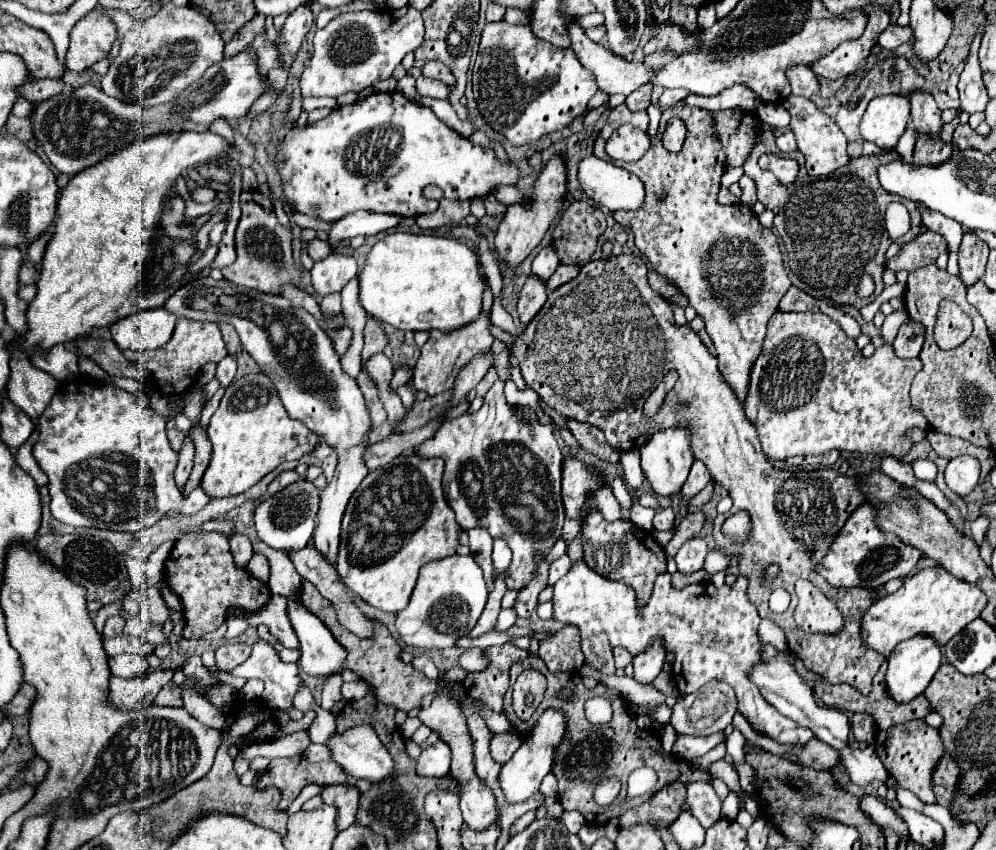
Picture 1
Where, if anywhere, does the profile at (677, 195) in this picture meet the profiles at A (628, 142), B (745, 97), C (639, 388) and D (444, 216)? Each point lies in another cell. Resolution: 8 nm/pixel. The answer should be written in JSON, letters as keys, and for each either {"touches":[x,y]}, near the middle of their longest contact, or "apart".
{"A":{"touches":[639,158]},"B":{"touches":[696,106]},"C":{"touches":[727,382]},"D":"apart"}

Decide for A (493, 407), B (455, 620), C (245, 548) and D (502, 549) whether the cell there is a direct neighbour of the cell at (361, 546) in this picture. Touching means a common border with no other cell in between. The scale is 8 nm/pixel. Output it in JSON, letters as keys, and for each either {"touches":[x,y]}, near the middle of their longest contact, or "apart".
{"A":{"touches":[441,486]},"B":{"touches":[417,577]},"C":"apart","D":"apart"}

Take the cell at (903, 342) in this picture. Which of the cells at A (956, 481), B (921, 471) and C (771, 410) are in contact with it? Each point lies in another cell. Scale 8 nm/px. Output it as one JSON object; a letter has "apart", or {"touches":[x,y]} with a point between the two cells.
{"A":"apart","B":"apart","C":{"touches":[901,356]}}

